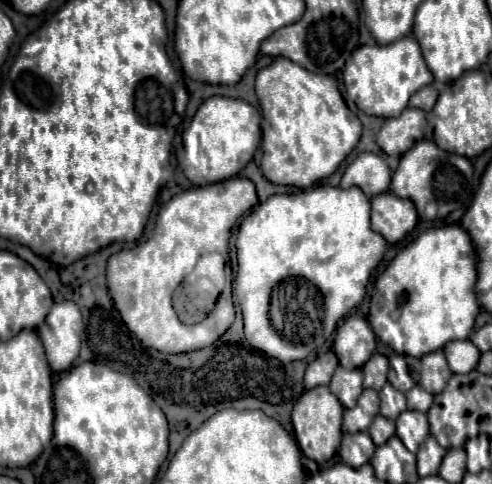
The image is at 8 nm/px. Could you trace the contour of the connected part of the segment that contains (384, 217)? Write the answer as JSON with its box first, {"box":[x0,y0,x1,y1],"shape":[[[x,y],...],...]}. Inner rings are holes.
{"box":[372,191,418,243],"shape":[[[386,191],[372,199],[372,227],[388,243],[396,243],[416,227],[418,215],[410,199],[398,199]]]}

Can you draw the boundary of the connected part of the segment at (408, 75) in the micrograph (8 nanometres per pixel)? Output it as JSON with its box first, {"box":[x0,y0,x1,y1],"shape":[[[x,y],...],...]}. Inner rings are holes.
{"box":[342,35,434,117],"shape":[[[406,35],[388,45],[358,47],[346,61],[342,77],[348,99],[352,99],[360,111],[374,117],[400,115],[402,109],[408,105],[410,95],[434,81],[434,75],[430,75],[430,69],[422,59],[422,49],[412,35]]]}

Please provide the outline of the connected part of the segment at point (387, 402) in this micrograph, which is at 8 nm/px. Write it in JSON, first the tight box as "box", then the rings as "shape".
{"box":[380,383,406,419],"shape":[[[386,383],[386,387],[382,387],[380,401],[382,401],[380,415],[388,417],[388,419],[396,419],[402,411],[406,411],[406,397],[404,397],[404,393],[398,391],[392,383]]]}

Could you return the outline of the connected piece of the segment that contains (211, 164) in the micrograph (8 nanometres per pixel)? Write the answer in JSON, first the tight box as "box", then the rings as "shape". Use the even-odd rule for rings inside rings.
{"box":[176,97,260,185],"shape":[[[210,97],[198,107],[190,127],[182,133],[182,142],[185,154],[176,154],[176,158],[193,185],[230,179],[248,165],[260,145],[260,113],[242,99]]]}

